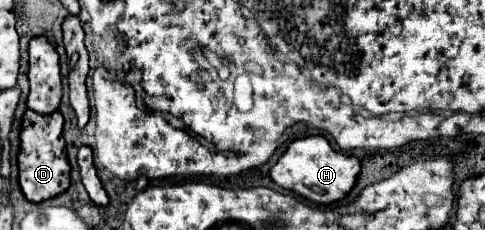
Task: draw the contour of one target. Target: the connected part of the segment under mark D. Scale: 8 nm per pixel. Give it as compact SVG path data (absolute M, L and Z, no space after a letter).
M26 110L20 128L20 152L18 152L18 180L24 196L30 202L44 202L62 194L70 186L70 164L66 158L66 144L62 138L64 118L60 112L38 114Z

